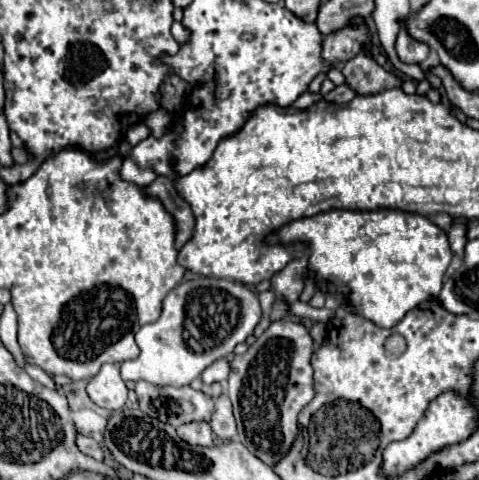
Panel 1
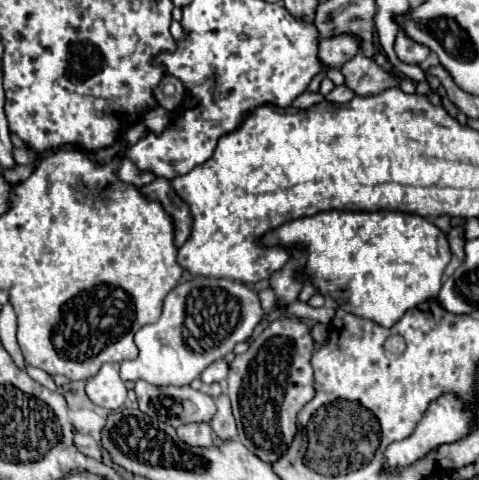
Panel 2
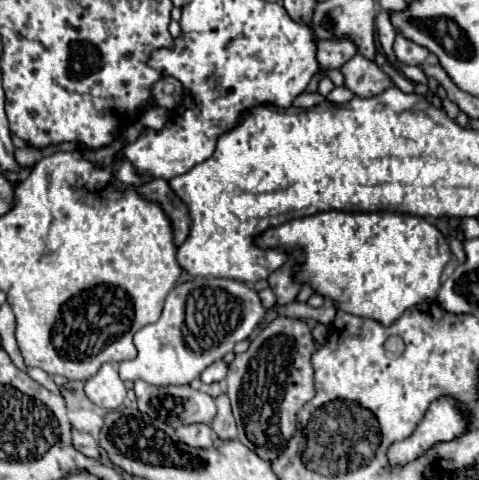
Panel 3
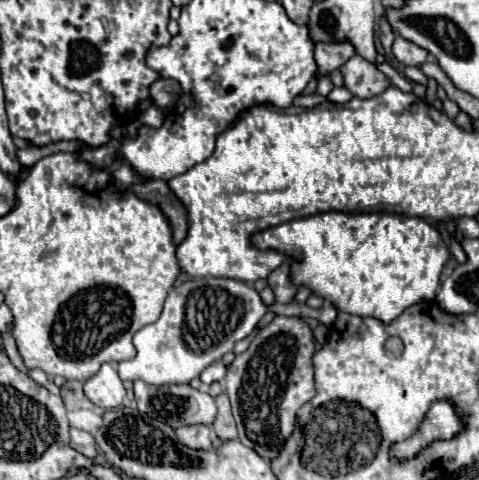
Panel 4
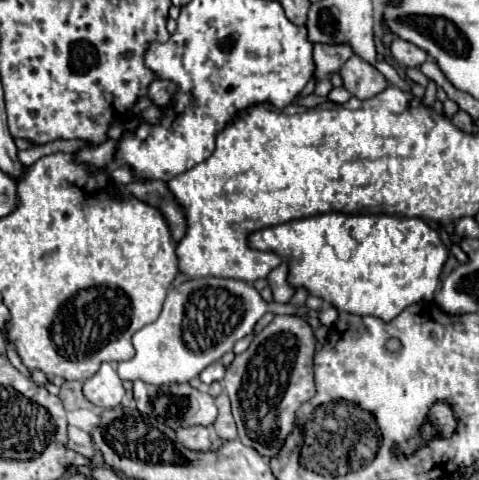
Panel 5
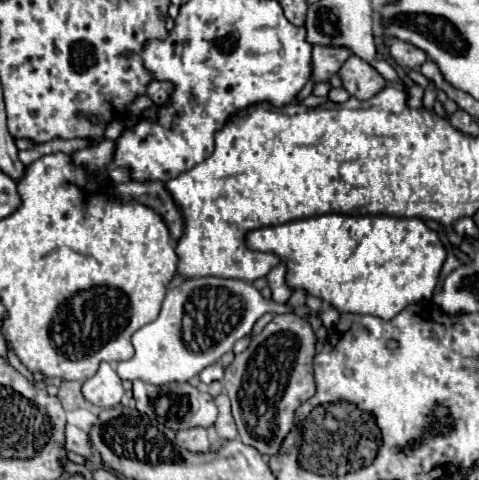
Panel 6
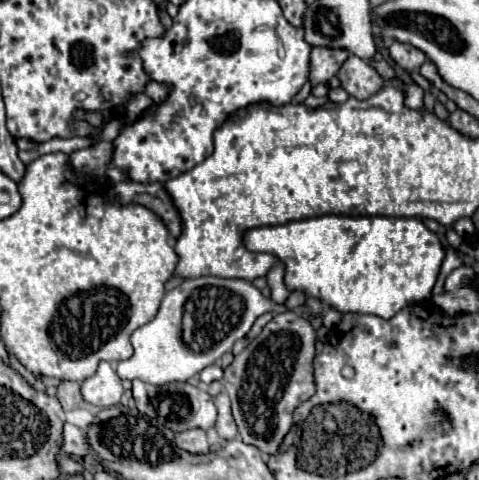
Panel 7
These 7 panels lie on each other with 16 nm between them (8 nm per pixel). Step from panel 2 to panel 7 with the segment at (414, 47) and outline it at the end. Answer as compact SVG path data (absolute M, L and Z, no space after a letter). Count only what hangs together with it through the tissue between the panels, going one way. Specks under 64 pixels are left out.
M392 40L388 50L392 60L404 70L418 70L426 62L424 52L420 52L418 48L412 48L412 44L400 44L398 40Z

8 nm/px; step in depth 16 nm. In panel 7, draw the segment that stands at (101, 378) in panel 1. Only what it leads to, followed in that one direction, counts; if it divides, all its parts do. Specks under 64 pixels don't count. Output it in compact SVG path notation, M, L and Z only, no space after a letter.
M100 362L96 374L82 382L84 400L94 406L100 406L100 408L116 406L120 402L122 394L124 394L122 380L118 378L118 374L110 362Z

